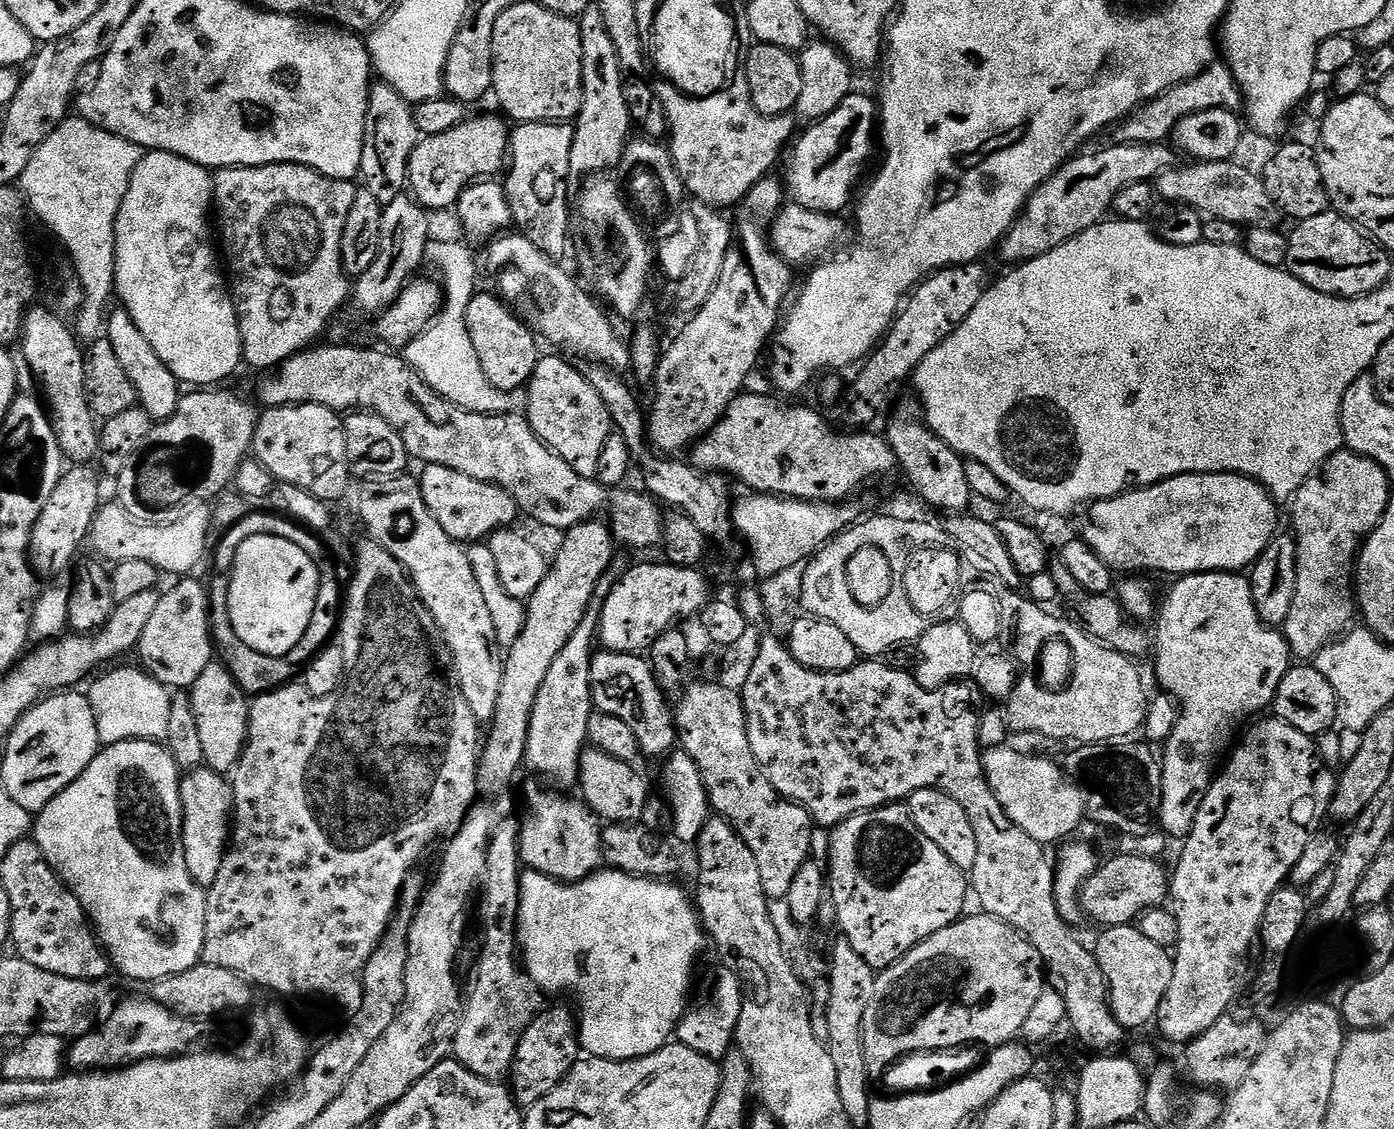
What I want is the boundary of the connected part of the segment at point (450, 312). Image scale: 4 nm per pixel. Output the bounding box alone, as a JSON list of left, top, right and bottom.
[402,239,513,416]

